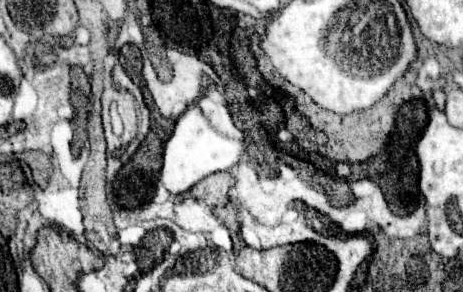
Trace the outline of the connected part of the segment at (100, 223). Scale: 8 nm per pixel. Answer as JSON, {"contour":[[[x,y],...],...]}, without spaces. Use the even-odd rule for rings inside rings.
{"contour":[[[91,154],[83,170],[79,200],[87,240],[105,256],[117,256],[119,242],[105,196],[105,154]]]}

